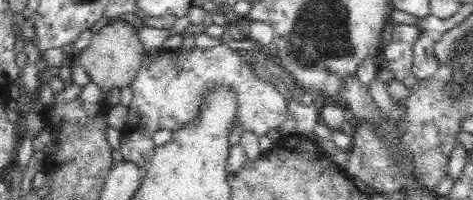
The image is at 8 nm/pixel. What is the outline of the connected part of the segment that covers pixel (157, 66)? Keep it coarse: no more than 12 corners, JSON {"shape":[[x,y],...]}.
{"shape":[[227,44],[145,55],[119,158],[143,169],[155,131],[239,103],[232,127],[267,135],[290,117],[275,87]]}

